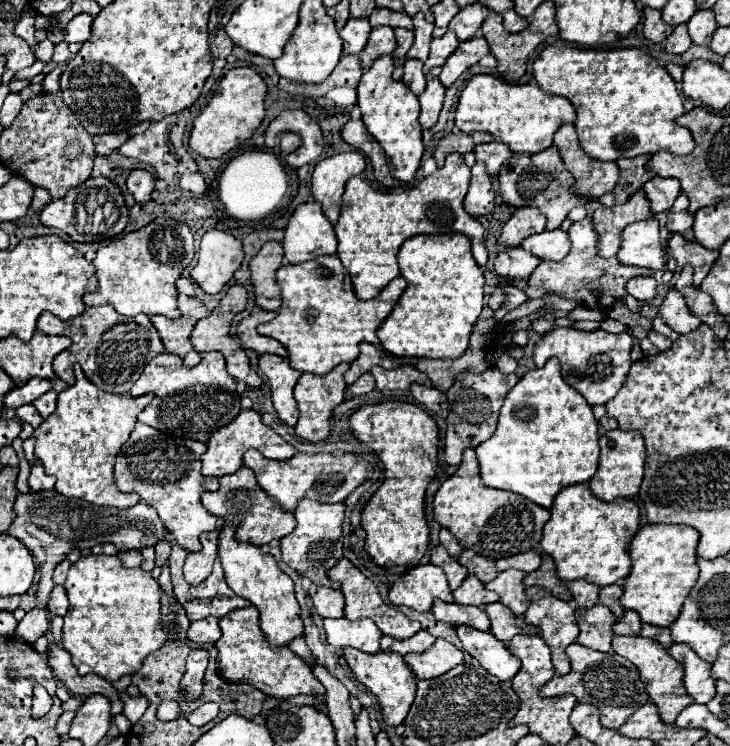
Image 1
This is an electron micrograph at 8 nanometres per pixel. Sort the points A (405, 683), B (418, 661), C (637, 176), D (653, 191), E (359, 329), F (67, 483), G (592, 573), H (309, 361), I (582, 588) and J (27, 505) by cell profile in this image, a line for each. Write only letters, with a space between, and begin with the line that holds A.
A
B
C
D
E H
F
G
I
J

